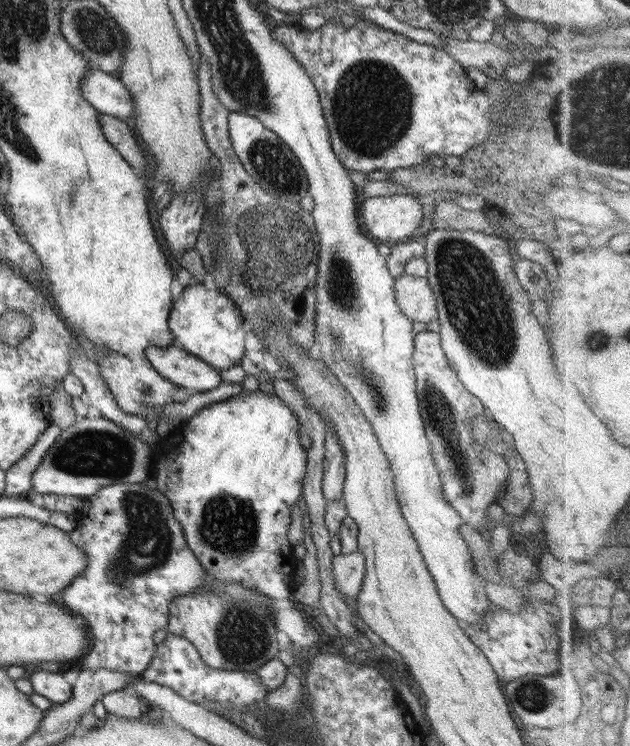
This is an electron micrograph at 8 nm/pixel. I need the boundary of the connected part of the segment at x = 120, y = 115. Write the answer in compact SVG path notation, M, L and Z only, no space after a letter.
M92 67L85 75L82 96L101 114L126 121L134 117L135 105L118 76Z

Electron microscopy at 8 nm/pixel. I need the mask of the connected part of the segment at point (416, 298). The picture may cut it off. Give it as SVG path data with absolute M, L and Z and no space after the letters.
M402 274L394 280L398 308L413 322L432 322L438 318L436 295L428 277Z

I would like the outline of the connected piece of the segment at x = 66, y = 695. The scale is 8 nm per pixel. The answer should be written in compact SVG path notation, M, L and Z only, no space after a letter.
M35 671L28 676L34 692L48 698L51 703L64 704L72 696L72 684L69 684L62 673Z

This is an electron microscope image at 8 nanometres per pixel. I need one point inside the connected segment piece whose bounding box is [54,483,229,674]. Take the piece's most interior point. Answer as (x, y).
(139, 561)

